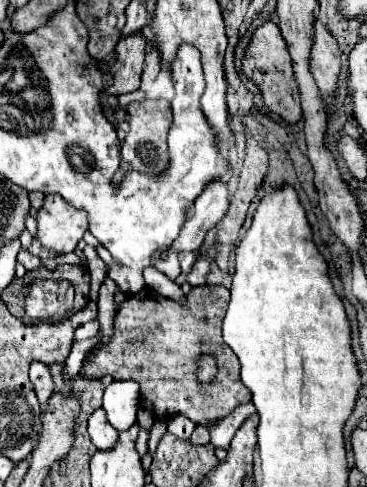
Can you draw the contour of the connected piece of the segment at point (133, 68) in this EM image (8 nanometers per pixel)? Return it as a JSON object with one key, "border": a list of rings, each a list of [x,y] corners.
{"border":[[[133,32],[133,36],[121,38],[117,42],[117,62],[107,64],[103,62],[105,68],[113,72],[113,86],[107,88],[109,96],[121,96],[139,90],[141,82],[141,70],[143,70],[143,60],[145,60],[145,36],[143,32]]]}

